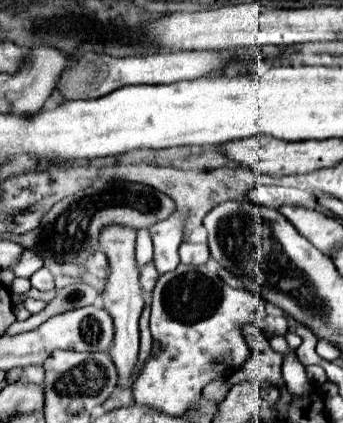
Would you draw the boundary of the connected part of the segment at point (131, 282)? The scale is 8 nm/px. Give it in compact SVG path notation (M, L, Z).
M110 225L110 227L102 229L102 233L100 233L100 245L110 261L110 277L108 277L106 289L104 289L104 309L114 317L114 331L116 331L108 353L118 369L120 379L126 379L136 365L138 339L140 339L138 319L144 309L142 287L138 283L138 267L136 267L136 259L134 259L134 239L136 239L136 231L128 229L128 227L120 227L120 225Z

